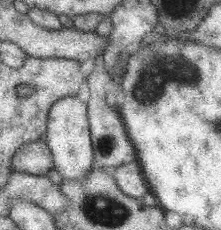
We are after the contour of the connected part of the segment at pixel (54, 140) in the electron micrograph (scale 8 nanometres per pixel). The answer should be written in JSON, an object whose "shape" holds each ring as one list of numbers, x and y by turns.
{"shape":[[76,95,61,98,49,111,46,142,51,150,53,169,57,170,64,180,85,178,93,167,94,156,87,107,88,104]]}

